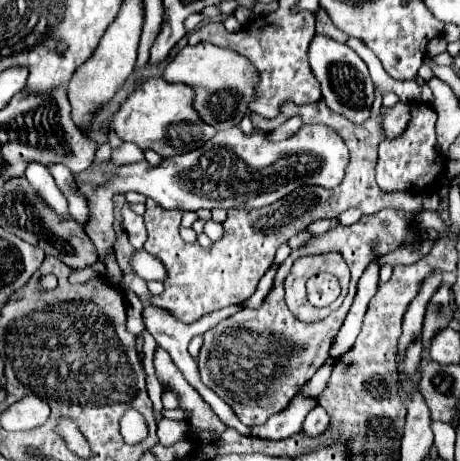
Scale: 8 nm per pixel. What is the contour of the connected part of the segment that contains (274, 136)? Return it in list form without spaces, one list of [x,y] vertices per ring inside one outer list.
[[[292,117],[275,129],[269,135],[269,138],[273,141],[282,140],[296,133],[299,130],[299,127],[301,127],[301,119],[299,119],[299,117]]]

